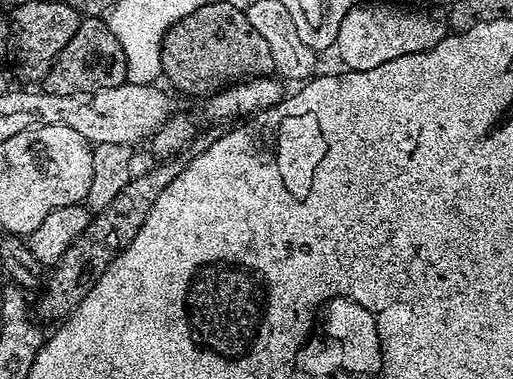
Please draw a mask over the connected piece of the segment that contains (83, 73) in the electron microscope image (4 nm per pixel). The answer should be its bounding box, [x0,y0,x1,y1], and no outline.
[42,17,127,95]

